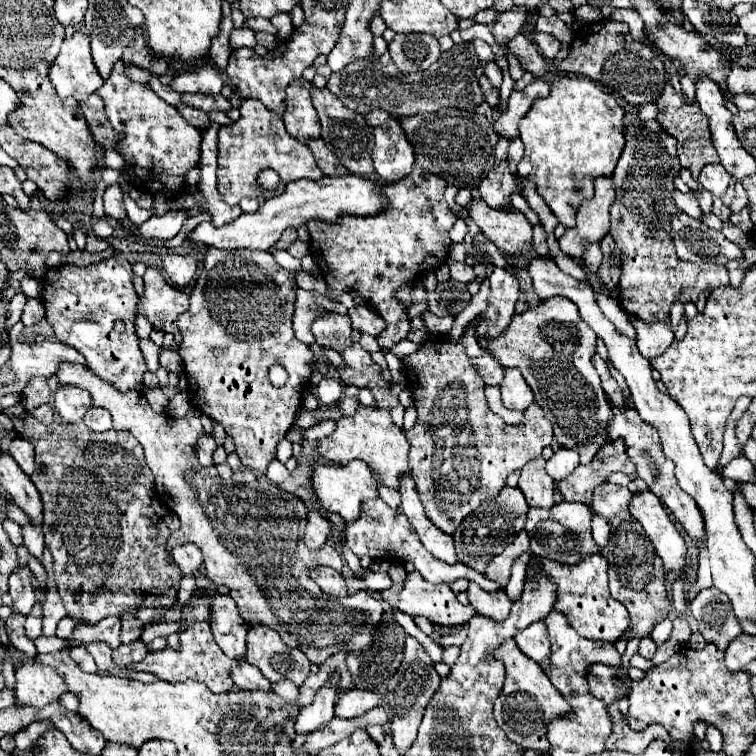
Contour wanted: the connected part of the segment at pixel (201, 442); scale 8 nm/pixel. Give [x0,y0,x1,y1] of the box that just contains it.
[195,435,217,467]

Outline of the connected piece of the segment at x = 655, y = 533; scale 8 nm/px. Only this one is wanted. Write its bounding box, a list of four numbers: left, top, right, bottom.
[629,489,685,571]

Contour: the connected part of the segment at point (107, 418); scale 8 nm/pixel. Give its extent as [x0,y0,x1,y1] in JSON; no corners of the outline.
[83,407,111,431]

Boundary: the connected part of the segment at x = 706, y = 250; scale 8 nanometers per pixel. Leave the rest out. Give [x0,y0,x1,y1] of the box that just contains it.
[671,213,741,265]

